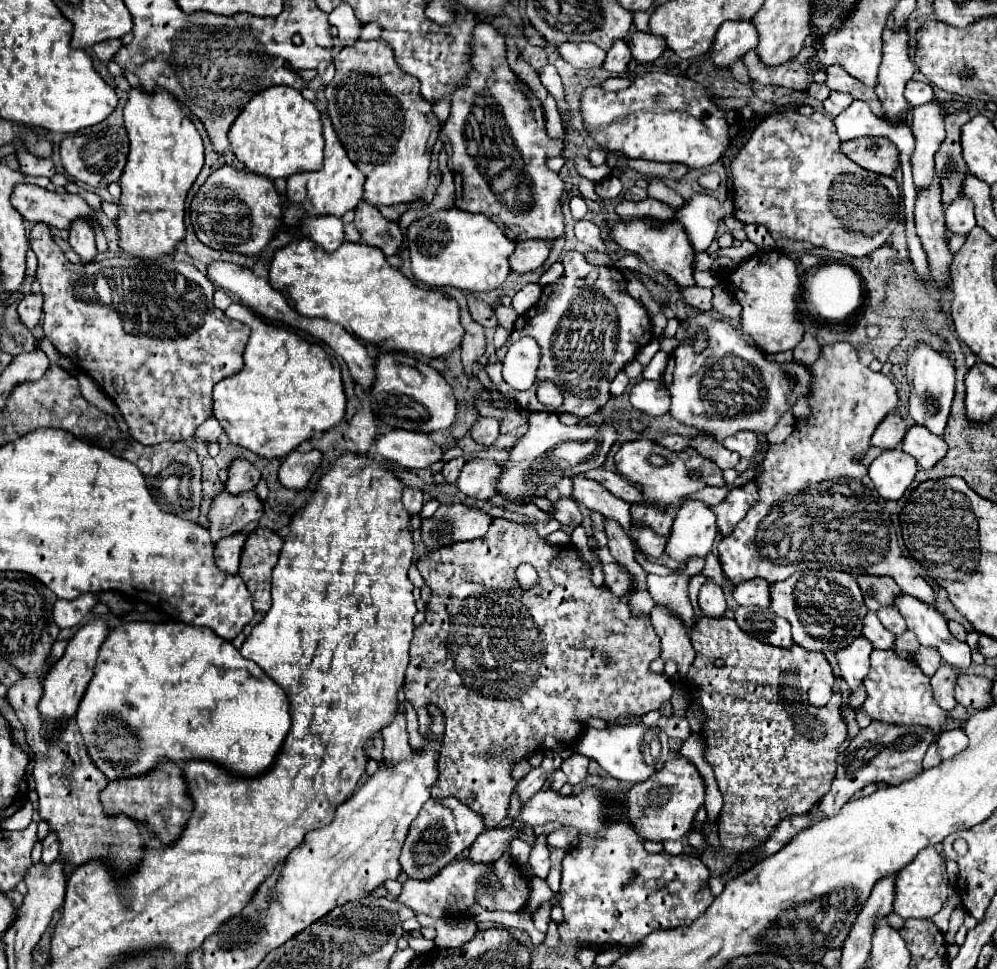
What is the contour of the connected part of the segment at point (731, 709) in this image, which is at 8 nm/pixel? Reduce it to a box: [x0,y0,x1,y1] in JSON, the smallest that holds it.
[683,616,847,854]

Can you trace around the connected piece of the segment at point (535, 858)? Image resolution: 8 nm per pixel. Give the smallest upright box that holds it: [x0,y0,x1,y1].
[529,836,551,880]

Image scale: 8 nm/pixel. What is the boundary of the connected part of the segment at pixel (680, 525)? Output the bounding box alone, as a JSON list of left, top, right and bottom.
[667,502,717,564]

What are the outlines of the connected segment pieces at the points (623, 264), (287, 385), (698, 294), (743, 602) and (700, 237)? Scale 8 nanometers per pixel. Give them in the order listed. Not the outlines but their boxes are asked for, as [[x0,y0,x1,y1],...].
[[611,254,639,270],[213,306,345,458],[681,286,713,312],[733,580,769,608],[675,192,733,252]]

